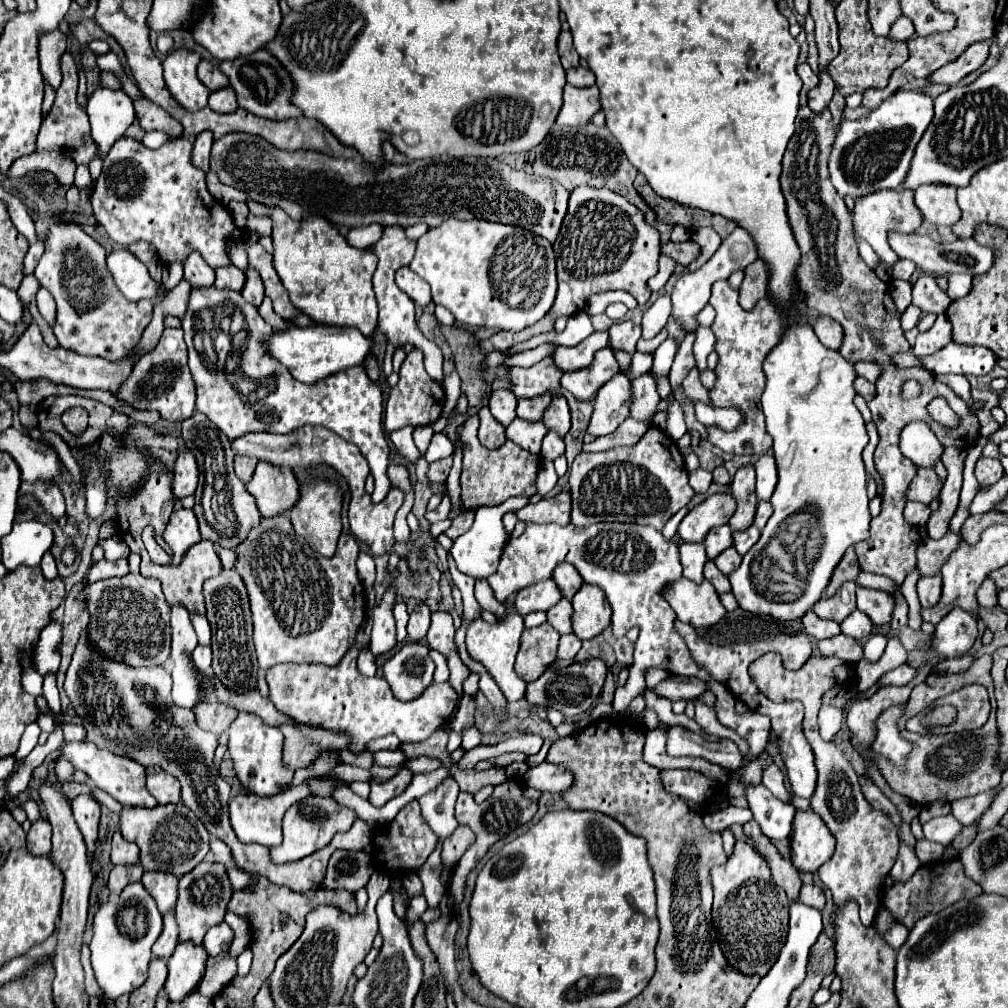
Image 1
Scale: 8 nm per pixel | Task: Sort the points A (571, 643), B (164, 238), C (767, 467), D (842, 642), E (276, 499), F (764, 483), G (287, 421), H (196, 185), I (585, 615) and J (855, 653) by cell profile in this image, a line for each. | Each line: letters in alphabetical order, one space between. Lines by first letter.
A
B H
C F
D J
E
G
I

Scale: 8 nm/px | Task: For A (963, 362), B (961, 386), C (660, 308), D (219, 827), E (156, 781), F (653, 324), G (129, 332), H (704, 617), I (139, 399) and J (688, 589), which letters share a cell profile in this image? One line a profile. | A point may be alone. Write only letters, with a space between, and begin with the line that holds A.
A
B
C F
D
E
G
H J
I

